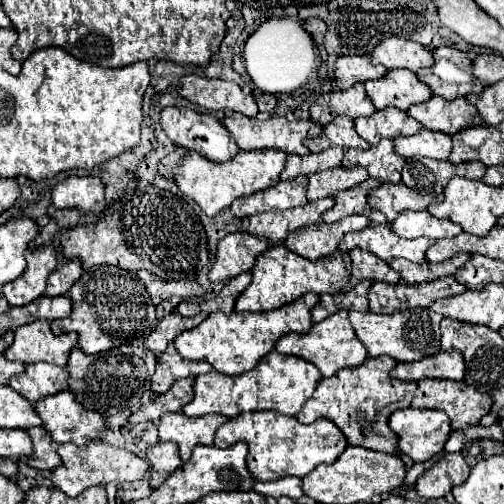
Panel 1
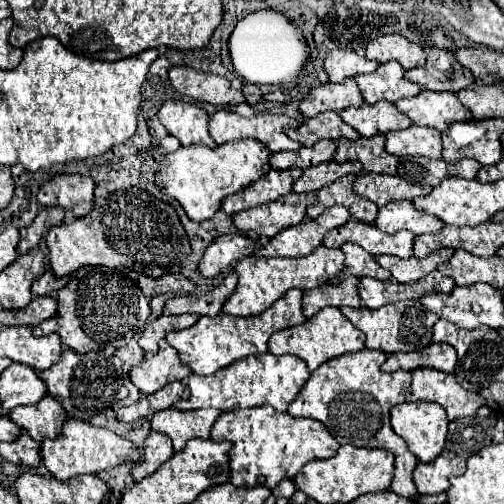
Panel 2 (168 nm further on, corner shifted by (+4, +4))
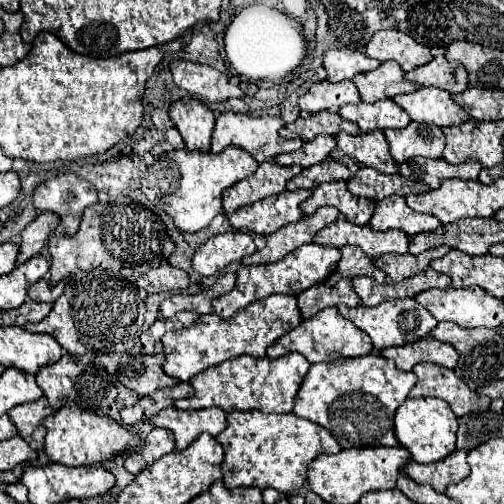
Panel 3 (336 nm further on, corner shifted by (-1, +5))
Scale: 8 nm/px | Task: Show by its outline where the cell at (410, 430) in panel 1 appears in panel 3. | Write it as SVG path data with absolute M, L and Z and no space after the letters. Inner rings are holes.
M413 398L405 400L395 412L395 436L411 452L413 460L421 464L447 458L455 450L457 416L445 400L437 398Z

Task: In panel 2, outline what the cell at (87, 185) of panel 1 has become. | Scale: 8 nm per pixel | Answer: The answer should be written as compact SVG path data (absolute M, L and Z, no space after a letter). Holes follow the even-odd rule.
M58 175L58 177L42 183L36 197L38 197L38 203L44 205L44 207L58 205L58 207L62 207L66 211L72 211L74 217L84 217L92 209L94 181L90 177L84 177L84 175Z

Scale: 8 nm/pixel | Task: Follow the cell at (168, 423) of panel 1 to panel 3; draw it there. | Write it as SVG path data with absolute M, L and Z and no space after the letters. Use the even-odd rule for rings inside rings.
M171 406L153 416L153 426L171 430L175 434L177 450L185 450L201 432L217 436L225 428L225 412L221 408L179 410Z

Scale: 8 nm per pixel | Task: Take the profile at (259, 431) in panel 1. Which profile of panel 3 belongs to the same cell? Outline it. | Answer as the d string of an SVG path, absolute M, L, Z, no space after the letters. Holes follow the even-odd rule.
M259 410L229 412L227 426L217 436L225 448L223 458L223 484L227 488L257 486L261 490L275 488L277 492L291 494L305 482L307 466L321 454L337 454L341 446L319 424L289 414L265 414Z

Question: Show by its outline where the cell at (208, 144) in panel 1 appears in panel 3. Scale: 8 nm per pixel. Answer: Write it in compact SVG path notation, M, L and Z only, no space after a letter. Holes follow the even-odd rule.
M179 100L171 104L169 118L181 132L189 150L207 152L211 148L211 132L215 126L215 114L199 100Z

